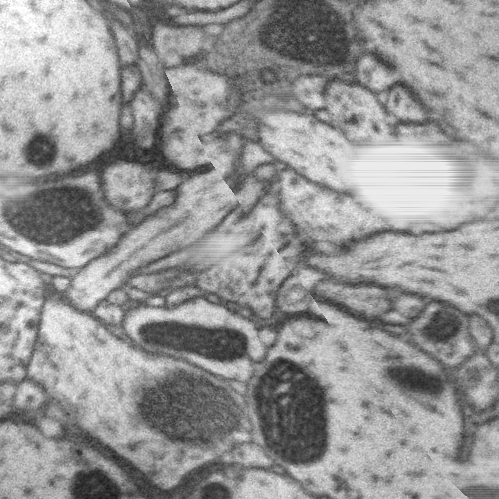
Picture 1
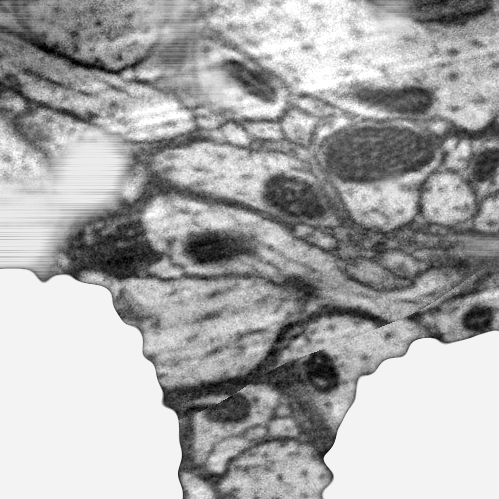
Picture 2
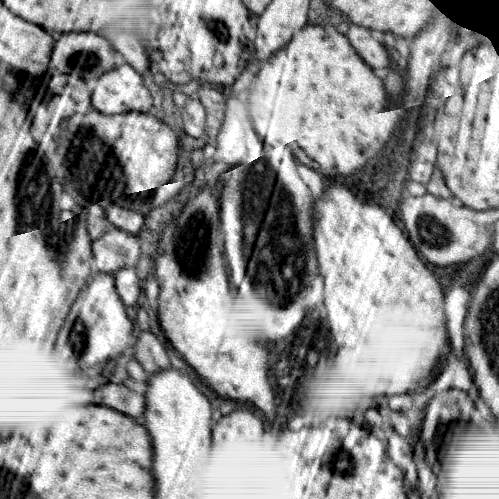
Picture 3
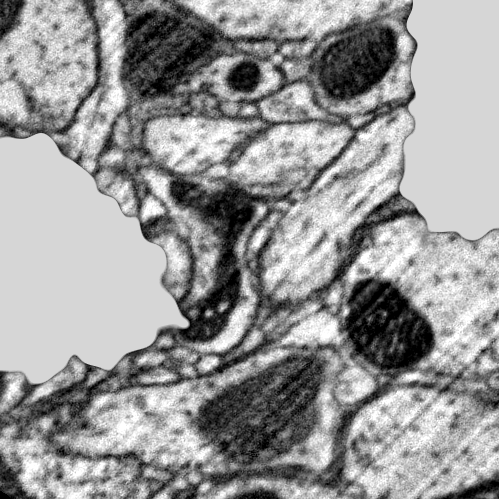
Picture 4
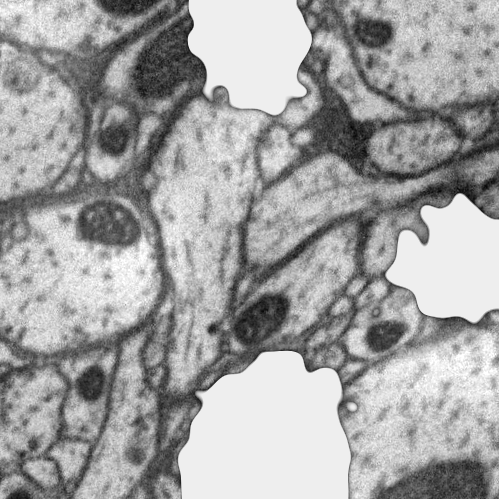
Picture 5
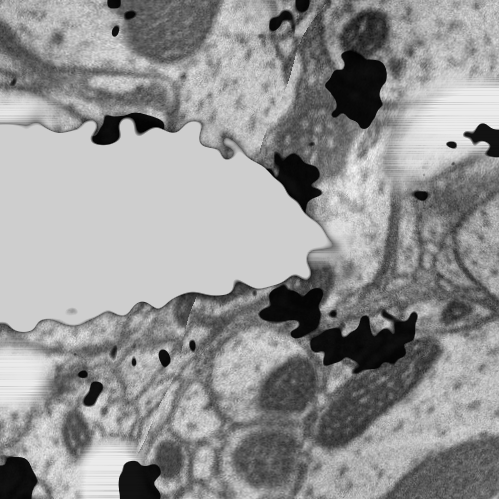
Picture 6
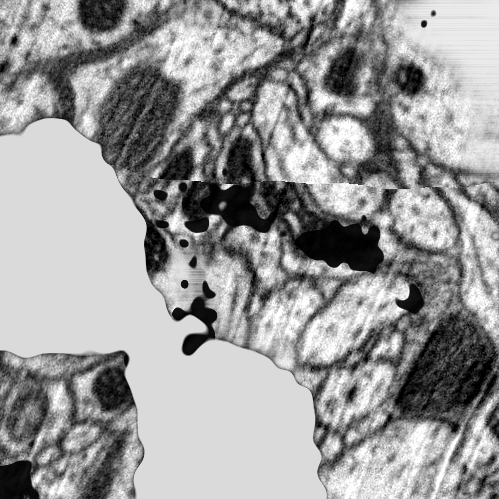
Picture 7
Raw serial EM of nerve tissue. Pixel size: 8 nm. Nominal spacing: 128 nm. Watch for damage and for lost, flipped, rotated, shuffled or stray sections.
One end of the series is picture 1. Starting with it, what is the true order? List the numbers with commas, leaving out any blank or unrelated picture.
1, 7, 4, 5, 2, 3, 6

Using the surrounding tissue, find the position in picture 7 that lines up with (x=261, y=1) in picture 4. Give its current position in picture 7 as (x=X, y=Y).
(x=375, y=462)

